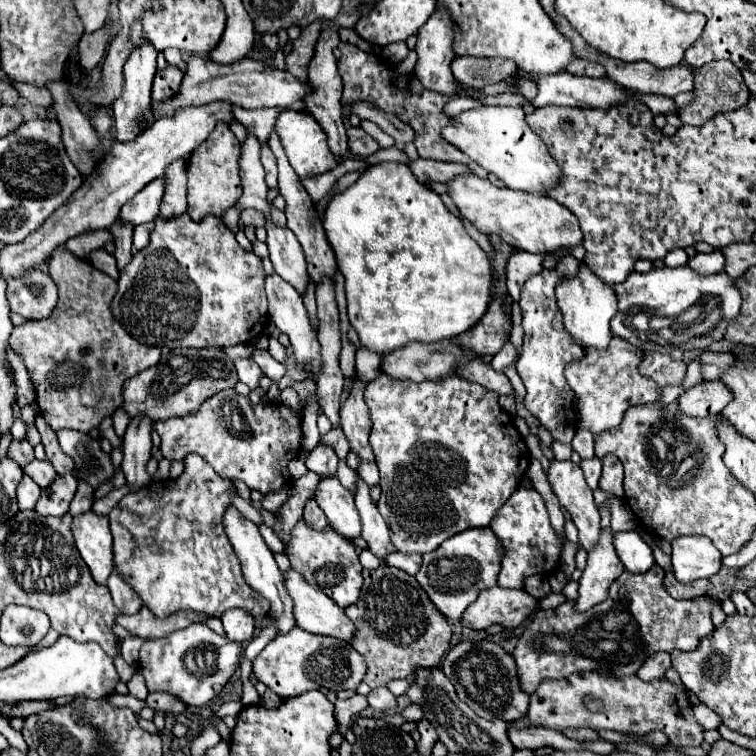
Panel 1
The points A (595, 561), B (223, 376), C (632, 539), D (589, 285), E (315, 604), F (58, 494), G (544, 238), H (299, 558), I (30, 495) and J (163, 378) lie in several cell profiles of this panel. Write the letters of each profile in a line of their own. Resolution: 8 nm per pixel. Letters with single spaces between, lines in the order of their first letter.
A
B J
C
D
E
F
G
H
I

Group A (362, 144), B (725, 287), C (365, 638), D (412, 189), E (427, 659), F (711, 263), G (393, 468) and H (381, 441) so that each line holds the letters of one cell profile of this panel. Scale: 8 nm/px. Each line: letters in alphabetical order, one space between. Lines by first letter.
A
B
C E
D
F
G H

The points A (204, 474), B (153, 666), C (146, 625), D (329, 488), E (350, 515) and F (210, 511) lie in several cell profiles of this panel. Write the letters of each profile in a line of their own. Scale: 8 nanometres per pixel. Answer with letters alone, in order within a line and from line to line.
A F
B
C
D E

